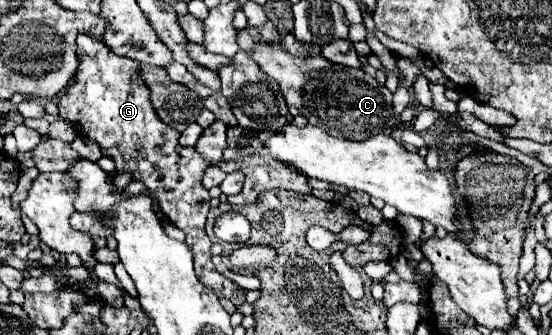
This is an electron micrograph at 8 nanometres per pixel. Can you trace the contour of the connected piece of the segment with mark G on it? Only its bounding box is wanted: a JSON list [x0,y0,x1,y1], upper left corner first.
[58,33,244,305]

